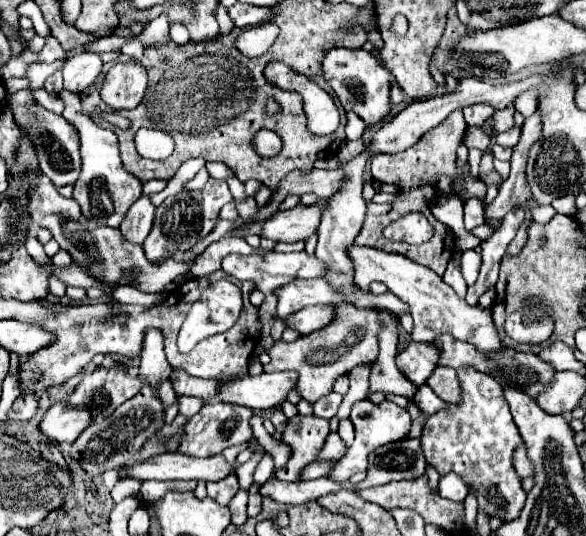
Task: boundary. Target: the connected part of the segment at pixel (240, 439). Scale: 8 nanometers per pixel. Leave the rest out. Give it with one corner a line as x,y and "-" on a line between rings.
225,402
205,404
199,414
187,424
179,452
201,458
201,456
221,454
229,446
253,442
253,430
251,430
251,422
249,422
251,418
253,418
253,410
247,410
237,404
225,404

